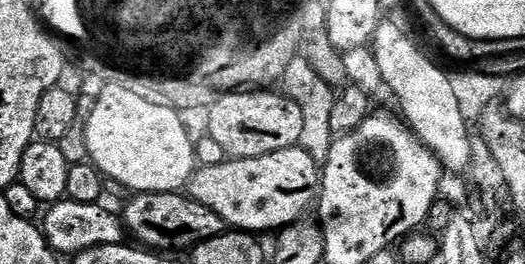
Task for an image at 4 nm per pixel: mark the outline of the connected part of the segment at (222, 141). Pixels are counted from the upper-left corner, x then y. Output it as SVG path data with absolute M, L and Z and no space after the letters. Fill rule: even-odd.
M238 89L228 90L220 94L219 99L211 107L207 115L206 134L213 137L225 149L228 157L233 159L256 159L265 157L265 153L277 153L277 149L294 147L301 137L303 119L301 117L301 105L290 99L288 95L280 93L275 89Z

